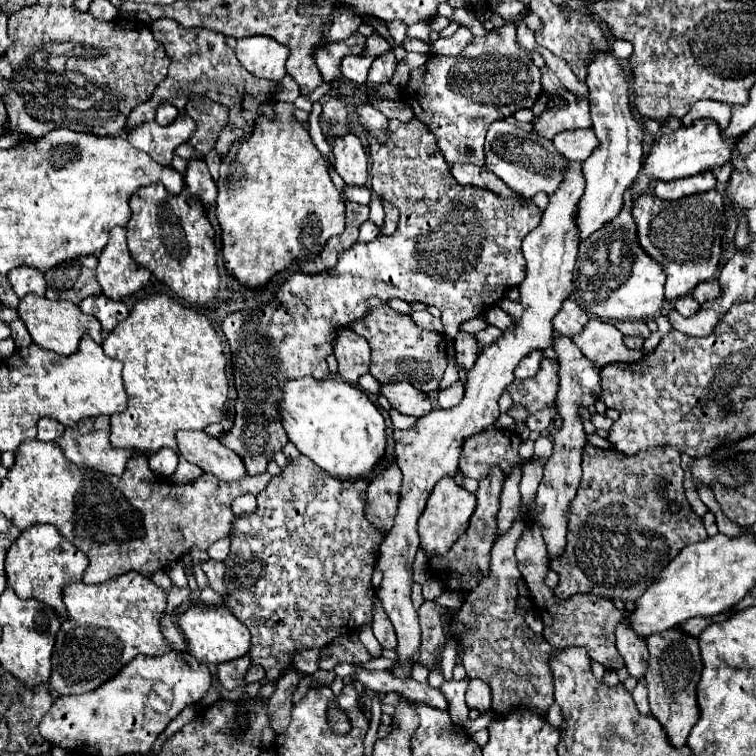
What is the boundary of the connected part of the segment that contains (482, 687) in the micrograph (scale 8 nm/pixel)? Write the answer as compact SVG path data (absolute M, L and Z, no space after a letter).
M469 679L469 687L467 687L467 705L475 707L470 709L477 709L480 713L484 713L491 708L491 689L489 685L485 685L485 681L481 679Z

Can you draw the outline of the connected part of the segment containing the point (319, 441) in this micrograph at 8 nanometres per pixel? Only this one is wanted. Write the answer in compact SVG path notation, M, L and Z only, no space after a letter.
M295 379L281 389L283 429L297 451L333 477L365 477L383 459L385 419L357 387L337 379Z

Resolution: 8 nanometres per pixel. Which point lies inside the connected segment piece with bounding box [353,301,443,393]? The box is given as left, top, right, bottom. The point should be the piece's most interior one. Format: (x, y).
(400, 351)

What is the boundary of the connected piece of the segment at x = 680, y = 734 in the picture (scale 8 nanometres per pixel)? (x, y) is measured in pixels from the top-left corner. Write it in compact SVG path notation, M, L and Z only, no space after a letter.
M669 629L657 635L647 637L649 647L649 667L647 667L647 691L649 691L649 707L651 715L663 725L667 733L667 741L675 747L683 747L691 727L697 723L699 709L697 709L697 695L695 687L701 675L701 655L699 655L699 641L679 629Z

